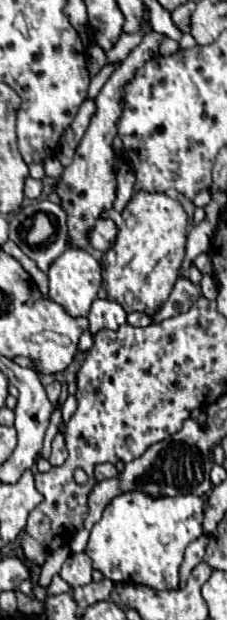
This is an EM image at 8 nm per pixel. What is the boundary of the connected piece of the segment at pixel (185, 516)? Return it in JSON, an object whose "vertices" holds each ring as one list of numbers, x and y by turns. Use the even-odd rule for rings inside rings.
{"vertices":[[125,493,123,497,115,497,115,501,111,501,111,505,107,505,103,511,101,521,93,525,85,553,91,557,93,569,99,569,107,579,115,583,139,583,153,589,177,589,185,547,204,534,204,507,203,499,195,495,151,499,145,493]]}

